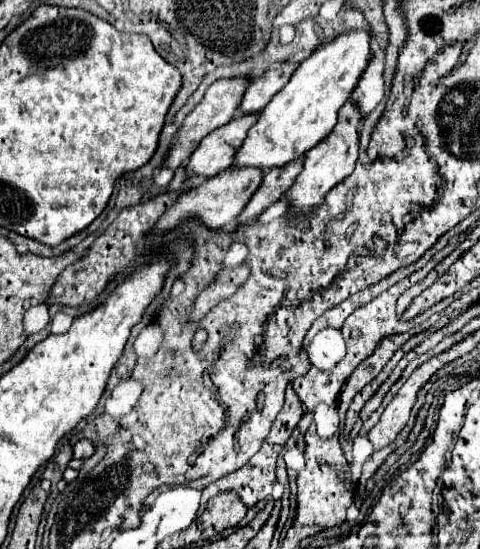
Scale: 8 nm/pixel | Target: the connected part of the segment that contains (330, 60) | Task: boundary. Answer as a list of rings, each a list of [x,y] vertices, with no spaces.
[[[354,30],[318,46],[296,68],[290,82],[260,112],[256,124],[248,130],[246,140],[234,154],[232,168],[252,166],[262,172],[282,168],[322,142],[334,128],[340,106],[350,98],[358,78],[370,62],[370,40],[370,32]]]

